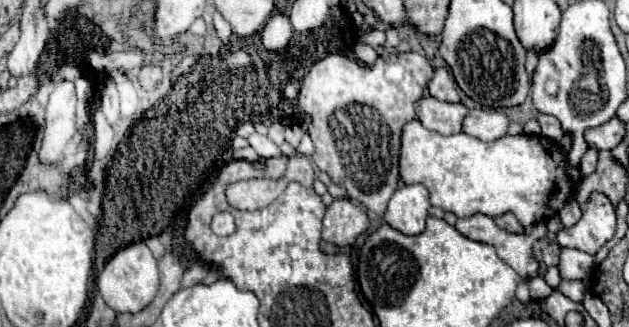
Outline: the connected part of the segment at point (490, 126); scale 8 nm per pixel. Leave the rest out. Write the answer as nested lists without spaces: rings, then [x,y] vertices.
[[[470,109],[468,117],[464,119],[464,133],[478,137],[482,141],[494,141],[508,133],[510,119],[502,111],[494,109]]]

